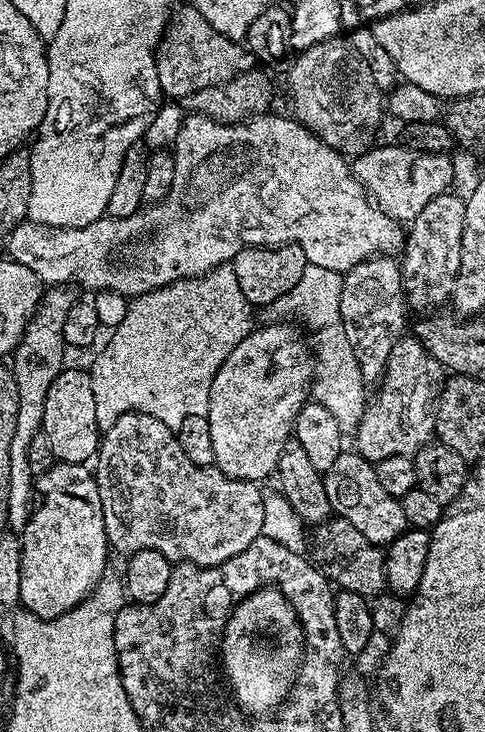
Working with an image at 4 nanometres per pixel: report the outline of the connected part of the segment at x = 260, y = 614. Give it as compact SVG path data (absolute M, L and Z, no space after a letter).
M269 586L259 588L237 604L219 646L222 676L244 712L275 713L287 701L304 659L304 626L282 593Z

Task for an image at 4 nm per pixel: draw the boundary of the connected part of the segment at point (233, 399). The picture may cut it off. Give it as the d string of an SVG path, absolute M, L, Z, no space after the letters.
M284 323L288 324L253 327L250 335L242 338L234 350L230 350L230 358L222 362L210 386L207 417L210 422L210 439L214 442L215 467L235 480L264 482L268 475L271 477L275 473L278 458L293 435L296 419L304 404L310 400L314 375L313 349L309 341L308 344L304 341L305 333L295 323Z

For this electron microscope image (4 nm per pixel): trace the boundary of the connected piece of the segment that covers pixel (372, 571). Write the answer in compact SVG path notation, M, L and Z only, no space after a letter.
M339 518L329 519L323 526L317 527L315 532L317 556L315 559L323 565L324 575L337 589L369 598L375 598L385 591L385 549L381 545L371 544L359 530L354 530L354 526L350 526L350 522Z

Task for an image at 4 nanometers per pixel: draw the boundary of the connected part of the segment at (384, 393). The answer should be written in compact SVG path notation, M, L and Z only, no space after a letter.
M405 334L396 341L390 350L388 365L378 387L375 389L376 401L369 403L362 414L362 422L354 437L355 451L373 462L395 456L415 457L420 449L433 443L436 430L436 405L441 387L446 379L446 370L424 349L424 344L415 335Z

